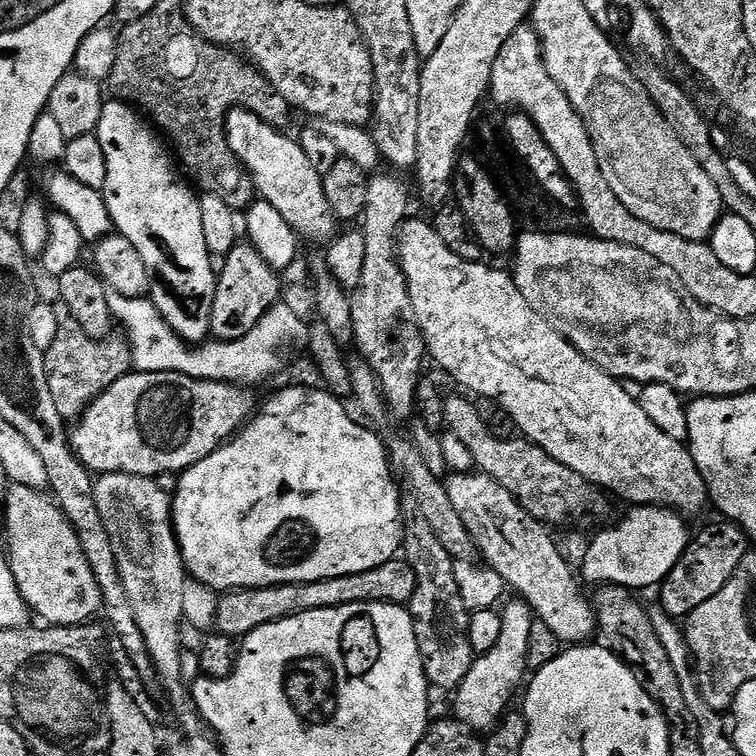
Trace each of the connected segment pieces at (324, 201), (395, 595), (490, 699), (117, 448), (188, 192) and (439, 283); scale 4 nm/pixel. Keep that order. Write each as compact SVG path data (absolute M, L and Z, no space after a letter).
M244 106L234 108L228 115L228 137L236 156L250 173L259 195L285 213L292 228L301 237L324 240L327 236L332 238L337 235L338 217L332 211L332 203L324 189L324 176L320 169L312 165L299 139L292 137L291 140L270 121L263 120L256 110Z
M397 558L382 566L374 566L374 570L366 570L362 574L346 574L342 578L275 584L265 588L237 588L229 591L225 600L219 601L216 624L218 628L220 626L219 631L223 635L243 638L258 630L258 626L266 626L270 622L278 622L282 618L290 618L310 610L326 610L366 602L407 605L414 598L417 587L417 569L415 572L404 558Z
M512 598L503 605L499 613L501 618L501 637L498 638L497 645L484 655L477 655L472 662L472 669L466 674L466 678L460 683L456 696L456 712L460 723L467 724L473 732L477 734L488 734L499 725L509 711L512 699L516 696L516 691L523 689L526 684L526 677L529 675L528 651L530 650L530 630L534 613L527 600L523 598Z
M133 371L118 378L84 412L70 443L92 474L130 472L153 478L163 477L163 472L183 474L248 424L254 412L248 392L247 387L199 379L188 372Z
M119 98L109 99L104 105L102 118L94 134L104 147L109 165L106 203L115 231L125 236L137 248L149 269L155 273L158 280L160 275L161 282L168 287L172 297L165 304L163 302L162 313L174 331L188 342L207 341L212 332L212 307L216 301L218 268L217 265L212 265L214 253L208 246L206 216L204 220L204 208L200 205L199 198L192 193L193 185L188 185L176 173L177 161L165 137L153 127L149 117L131 103Z
M409 219L402 229L402 263L404 272L408 275L410 298L414 302L416 317L424 335L427 355L431 359L432 356L436 359L436 364L442 371L449 372L462 387L469 388L469 390L464 389L469 393L477 392L478 395L485 396L488 400L497 400L512 415L513 422L524 431L521 433L531 440L532 443L539 444L541 448L545 448L554 459L562 462L570 470L574 470L578 475L585 476L593 485L599 486L601 489L609 488L610 491L617 492L622 499L629 500L629 505L675 506L681 513L689 514L688 512L700 512L707 506L708 502L710 504L709 481L706 479L705 473L701 472L700 467L694 462L687 443L670 438L670 434L658 430L658 426L654 426L654 422L650 422L646 410L642 410L639 399L633 393L631 396L624 389L627 387L617 377L602 371L593 360L588 359L587 356L581 354L573 346L571 339L567 335L563 336L555 328L557 325L547 315L544 315L545 317L539 316L532 309L531 302L520 293L523 292L521 285L517 284L509 273L507 276L506 273L499 272L496 268L491 268L488 262L467 260L458 254L454 254L454 250L450 250L450 246L446 246L446 242L442 242L442 238L429 221L427 224L424 220L416 219Z

